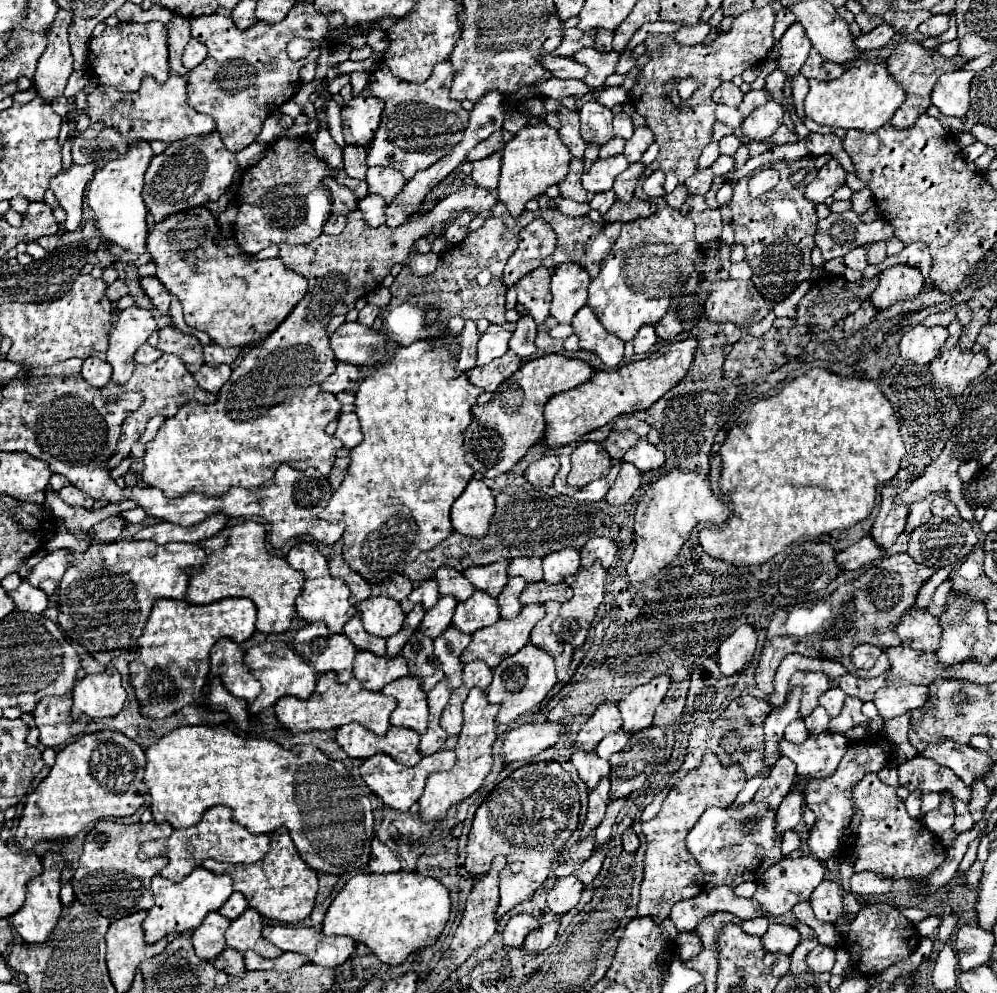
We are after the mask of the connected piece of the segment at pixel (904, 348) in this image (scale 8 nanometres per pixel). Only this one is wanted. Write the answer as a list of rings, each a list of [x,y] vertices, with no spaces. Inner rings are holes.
[[[917,324],[907,334],[903,332],[903,336],[897,342],[897,352],[905,360],[913,360],[917,364],[929,364],[939,354],[947,336],[949,336],[947,328],[941,326],[927,328],[923,324]]]

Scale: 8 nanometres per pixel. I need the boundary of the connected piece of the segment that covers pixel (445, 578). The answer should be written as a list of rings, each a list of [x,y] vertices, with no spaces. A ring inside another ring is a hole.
[[[441,566],[441,568],[437,568],[435,580],[439,582],[439,592],[443,596],[445,594],[455,596],[457,602],[467,600],[475,592],[473,584],[461,572],[457,572],[453,566]]]

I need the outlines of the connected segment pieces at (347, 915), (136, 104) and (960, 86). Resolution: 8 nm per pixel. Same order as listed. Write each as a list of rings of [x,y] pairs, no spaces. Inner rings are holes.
[[[405,870],[393,874],[355,874],[333,898],[321,930],[325,934],[349,936],[369,946],[383,964],[397,966],[411,952],[435,942],[449,920],[449,910],[449,892],[435,878]]]
[[[171,74],[165,84],[157,84],[153,76],[145,76],[137,92],[117,92],[117,88],[97,86],[97,90],[87,96],[87,108],[83,112],[91,118],[91,122],[117,126],[127,142],[133,140],[175,142],[185,136],[209,134],[215,130],[215,122],[209,116],[199,114],[187,104],[187,82],[185,78],[175,74]]]
[[[955,70],[943,74],[931,94],[931,102],[941,110],[945,116],[963,118],[969,110],[969,86],[975,72]]]

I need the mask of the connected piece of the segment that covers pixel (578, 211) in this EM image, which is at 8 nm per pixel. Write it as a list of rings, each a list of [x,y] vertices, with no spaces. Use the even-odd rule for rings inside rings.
[[[562,197],[555,198],[553,201],[556,203],[557,208],[563,212],[563,214],[571,218],[577,216],[586,216],[589,210],[591,210],[589,203],[587,202],[581,204]]]

